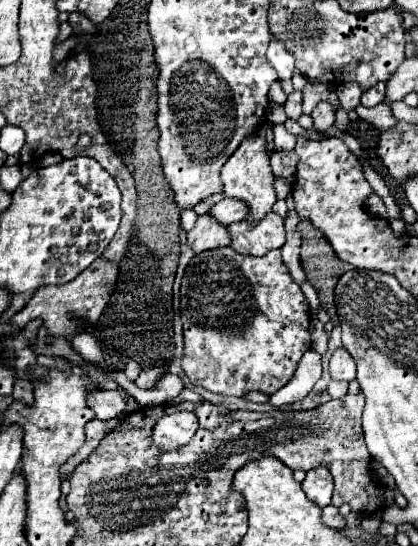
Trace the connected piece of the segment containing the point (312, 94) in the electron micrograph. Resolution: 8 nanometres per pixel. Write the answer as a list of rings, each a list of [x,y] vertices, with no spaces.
[[[309,81],[303,89],[303,113],[311,113],[319,101],[329,101],[331,105],[337,105],[339,99],[335,95],[335,85],[321,83],[321,81]]]

